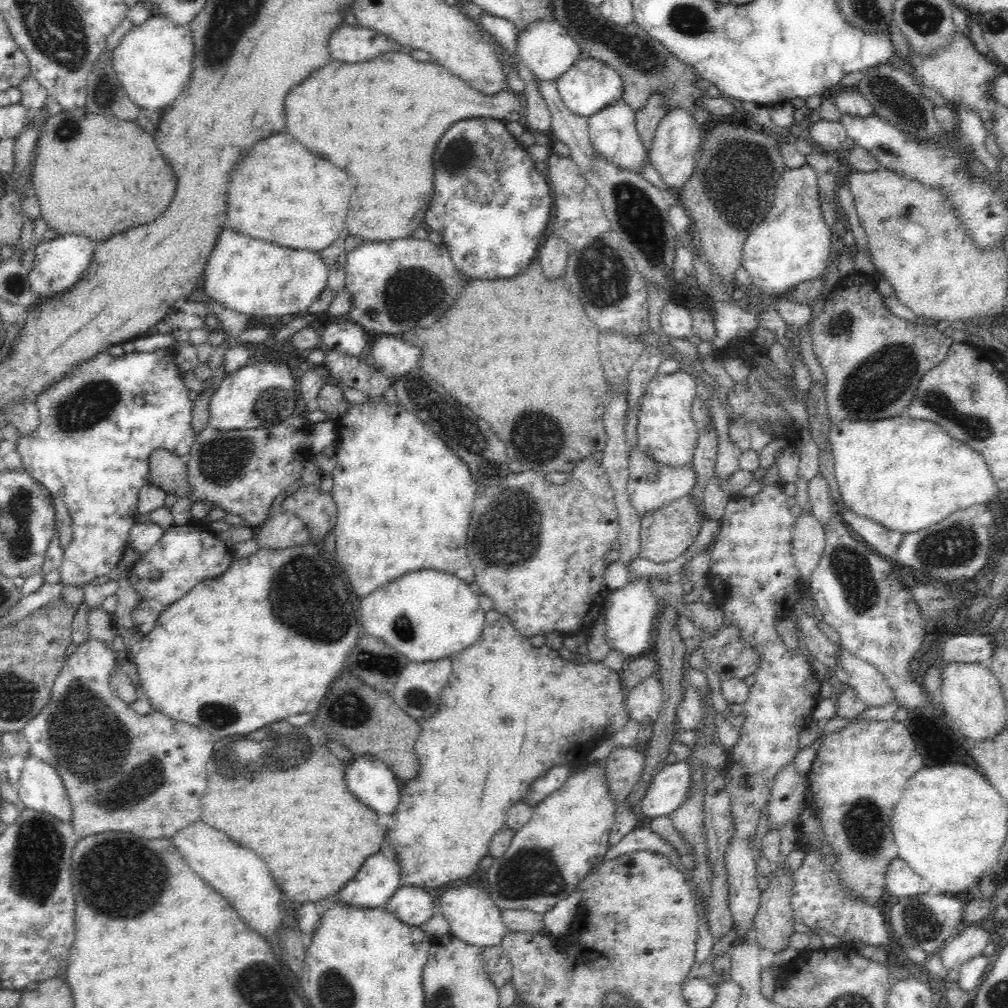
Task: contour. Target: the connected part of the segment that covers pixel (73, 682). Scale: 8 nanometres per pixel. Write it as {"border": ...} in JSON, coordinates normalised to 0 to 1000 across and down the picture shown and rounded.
{"border":[[[87,633],[73,648],[66,651],[64,661],[58,668],[51,683],[51,692],[44,702],[29,714],[26,720],[22,722],[24,732],[28,735],[30,747],[39,754],[45,755],[55,762],[56,767],[62,773],[63,782],[71,801],[71,813],[73,825],[77,831],[101,827],[102,825],[133,825],[135,829],[143,829],[143,831],[161,831],[175,829],[181,821],[187,821],[188,817],[198,815],[200,809],[199,792],[205,783],[204,760],[212,747],[212,738],[214,733],[203,724],[193,721],[192,719],[182,717],[160,708],[157,704],[150,704],[147,708],[137,708],[128,701],[128,698],[119,694],[113,686],[109,683],[109,669],[114,661],[115,647],[111,646],[109,641],[103,641],[100,635]]]}

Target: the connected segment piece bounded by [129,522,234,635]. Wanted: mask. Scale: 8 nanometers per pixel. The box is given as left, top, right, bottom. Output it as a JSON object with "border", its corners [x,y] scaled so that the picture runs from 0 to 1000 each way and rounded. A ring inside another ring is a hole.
{"border":[[[186,518],[165,525],[153,544],[129,563],[128,576],[138,591],[138,598],[130,605],[135,625],[146,630],[168,599],[181,593],[192,581],[218,571],[228,562],[231,553],[228,544],[214,536],[213,530],[200,519]],[[153,565],[159,567],[157,575],[151,574]]]}

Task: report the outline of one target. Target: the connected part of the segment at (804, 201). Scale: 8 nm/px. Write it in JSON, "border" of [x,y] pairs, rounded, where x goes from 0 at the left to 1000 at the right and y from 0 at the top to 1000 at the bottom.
{"border":[[[802,162],[780,167],[770,183],[767,203],[760,216],[742,234],[736,246],[736,263],[746,283],[759,294],[772,294],[788,284],[818,272],[825,256],[823,229],[812,206],[812,180]]]}

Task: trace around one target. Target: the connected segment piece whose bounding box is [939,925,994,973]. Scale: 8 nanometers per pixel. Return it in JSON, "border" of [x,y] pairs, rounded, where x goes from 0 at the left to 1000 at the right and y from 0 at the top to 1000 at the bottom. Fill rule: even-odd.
{"border":[[[954,919],[950,930],[942,935],[936,943],[932,945],[935,958],[938,964],[950,962],[956,954],[974,947],[974,942],[983,932],[976,923],[966,919]]]}

